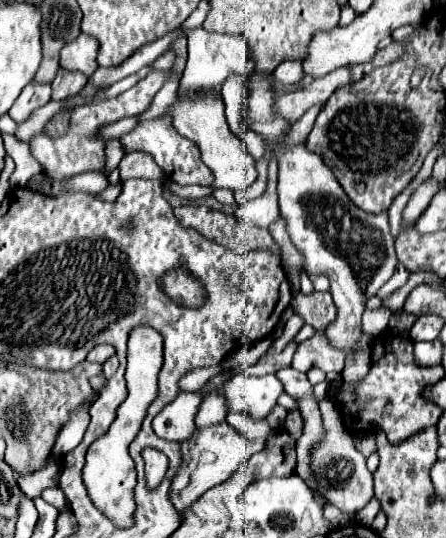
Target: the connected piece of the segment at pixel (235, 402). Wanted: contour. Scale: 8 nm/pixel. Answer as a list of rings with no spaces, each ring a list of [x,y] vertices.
[[[235,373],[225,383],[225,401],[231,413],[245,413],[253,419],[265,419],[277,405],[283,383],[271,373],[263,377]]]

